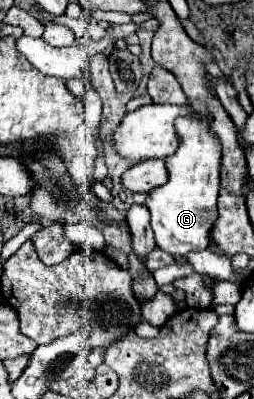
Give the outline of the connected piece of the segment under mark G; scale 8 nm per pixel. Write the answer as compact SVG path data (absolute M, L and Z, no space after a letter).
M190 113L174 121L180 139L178 149L166 161L168 183L148 193L144 205L152 215L156 245L170 255L186 255L190 251L208 249L208 231L212 229L218 211L216 199L220 189L220 141L210 131L210 119Z

